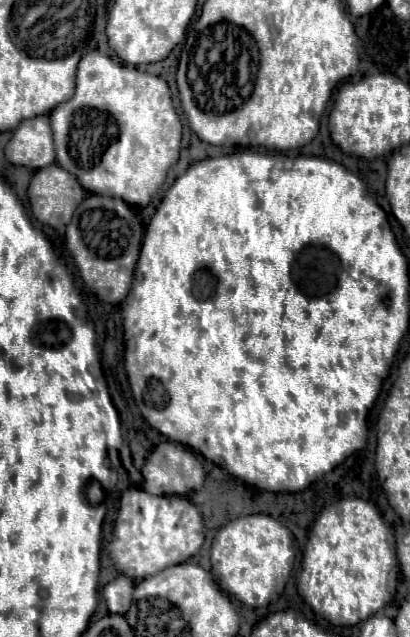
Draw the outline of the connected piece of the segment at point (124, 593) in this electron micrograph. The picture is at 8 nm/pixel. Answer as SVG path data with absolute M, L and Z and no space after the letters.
M125 575L115 577L111 583L107 583L103 587L103 599L105 599L105 603L107 603L111 613L125 615L129 611L133 587L135 587L135 583Z

